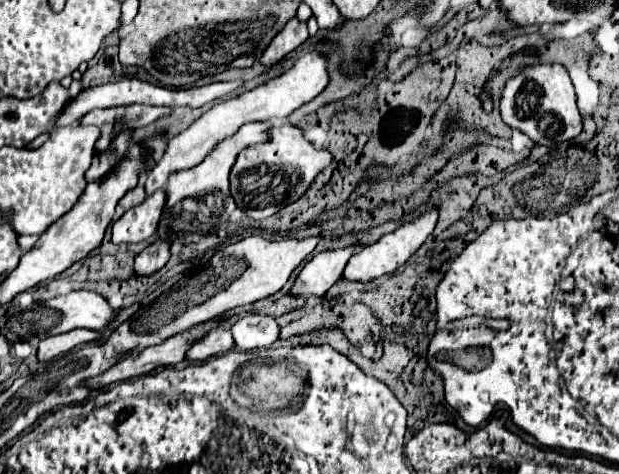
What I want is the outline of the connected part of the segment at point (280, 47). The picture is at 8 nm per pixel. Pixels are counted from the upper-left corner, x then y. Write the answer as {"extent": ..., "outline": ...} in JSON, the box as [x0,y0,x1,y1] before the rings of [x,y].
{"extent":[261,19,309,67],"outline":[[[291,19],[291,23],[287,23],[287,27],[271,41],[271,47],[267,47],[267,51],[263,51],[261,61],[267,67],[279,63],[285,55],[295,51],[299,45],[303,45],[307,41],[307,37],[309,37],[307,23],[303,23],[299,19]]]}

